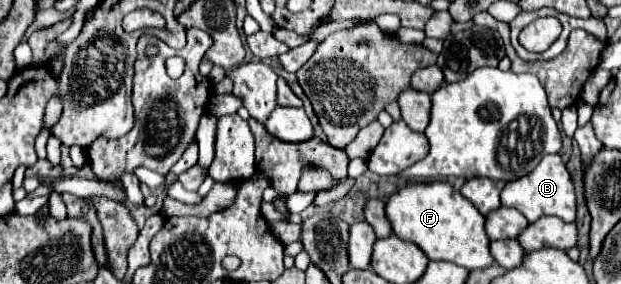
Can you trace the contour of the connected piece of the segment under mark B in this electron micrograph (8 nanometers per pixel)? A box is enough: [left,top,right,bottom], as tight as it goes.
[501,155,575,221]

